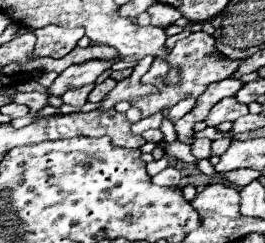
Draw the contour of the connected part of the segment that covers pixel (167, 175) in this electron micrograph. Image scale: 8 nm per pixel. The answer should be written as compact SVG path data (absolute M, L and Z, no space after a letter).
M170 166L170 168L162 170L160 174L156 174L152 178L152 182L158 184L158 186L178 186L178 184L182 184L182 174L176 168Z

